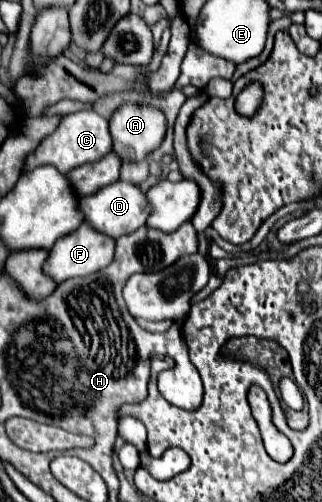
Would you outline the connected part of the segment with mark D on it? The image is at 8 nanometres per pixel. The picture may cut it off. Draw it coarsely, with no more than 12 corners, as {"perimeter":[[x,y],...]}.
{"perimeter":[[117,181],[81,197],[83,221],[107,237],[145,225],[137,185]]}

